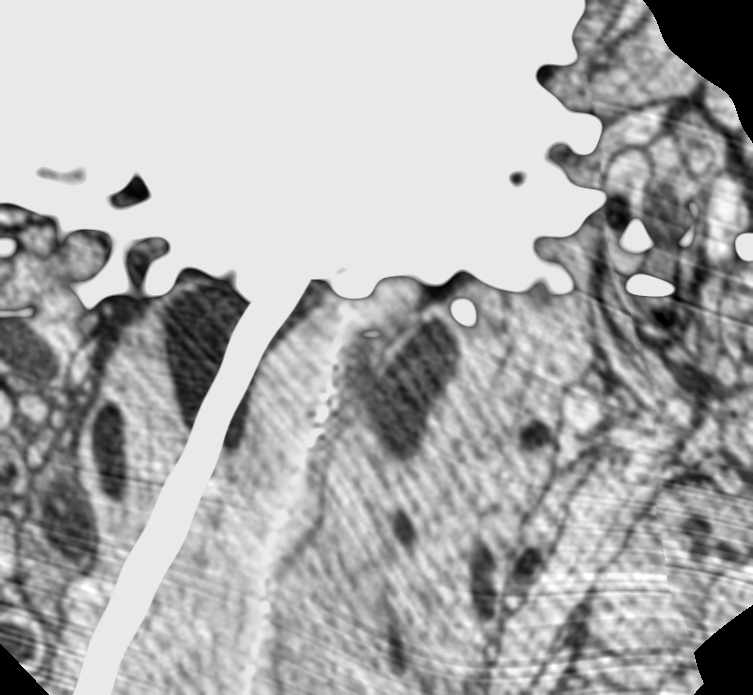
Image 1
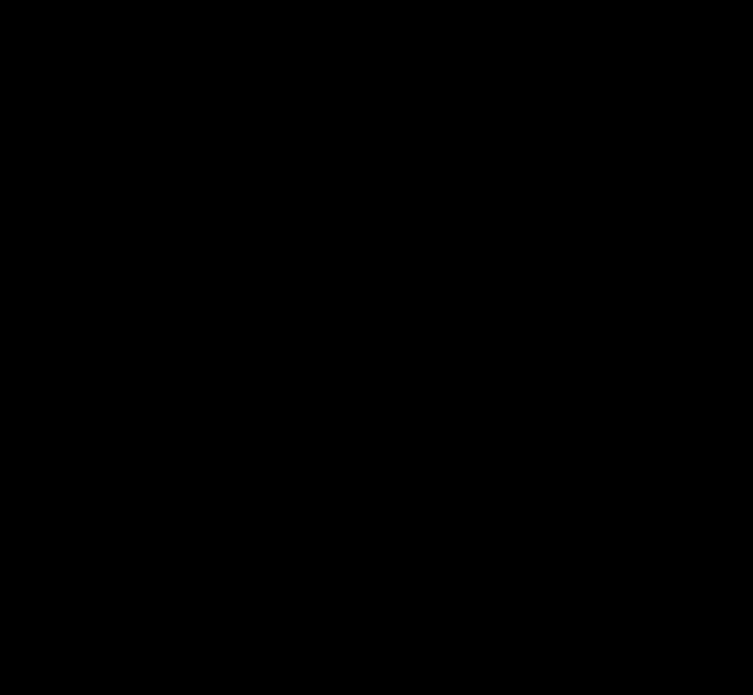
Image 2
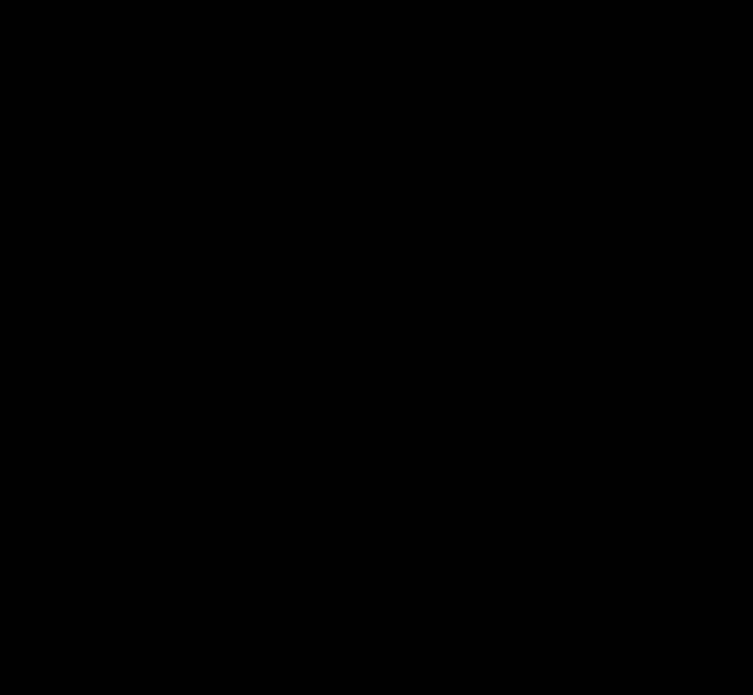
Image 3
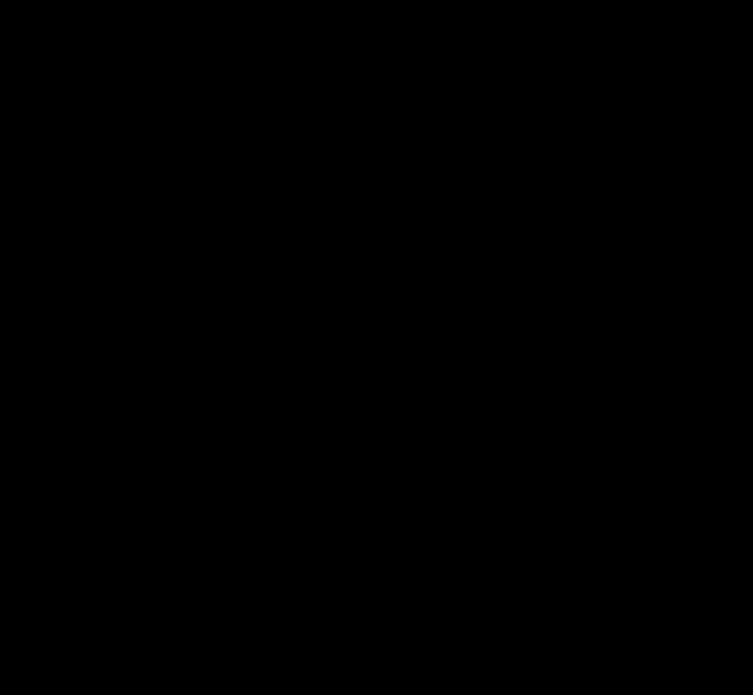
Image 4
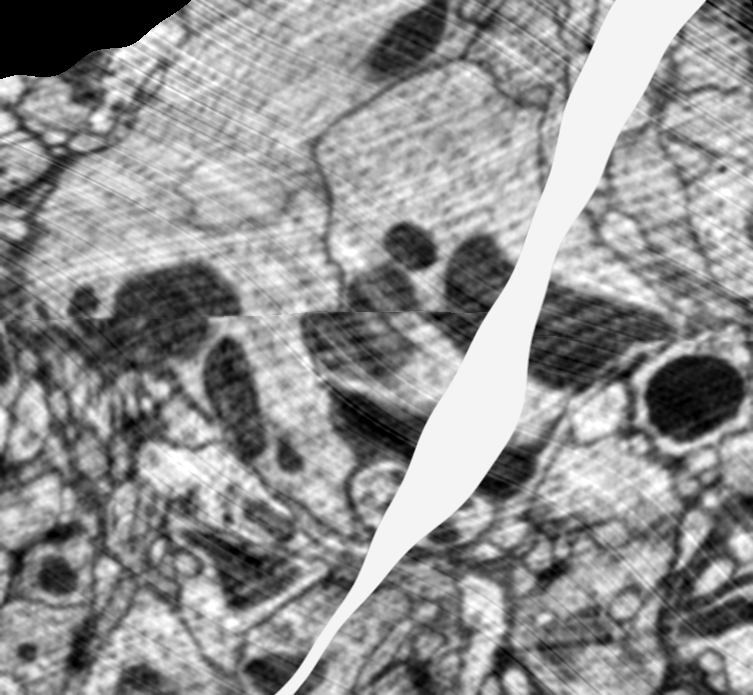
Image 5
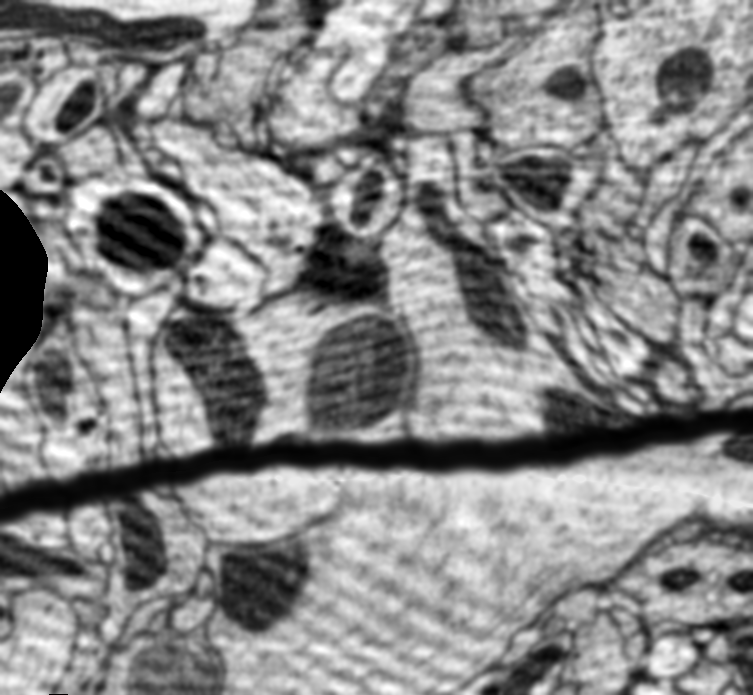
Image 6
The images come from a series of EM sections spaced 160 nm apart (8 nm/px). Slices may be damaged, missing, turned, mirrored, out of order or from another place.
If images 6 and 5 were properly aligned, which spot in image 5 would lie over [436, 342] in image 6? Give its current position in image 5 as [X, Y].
[277, 347]

